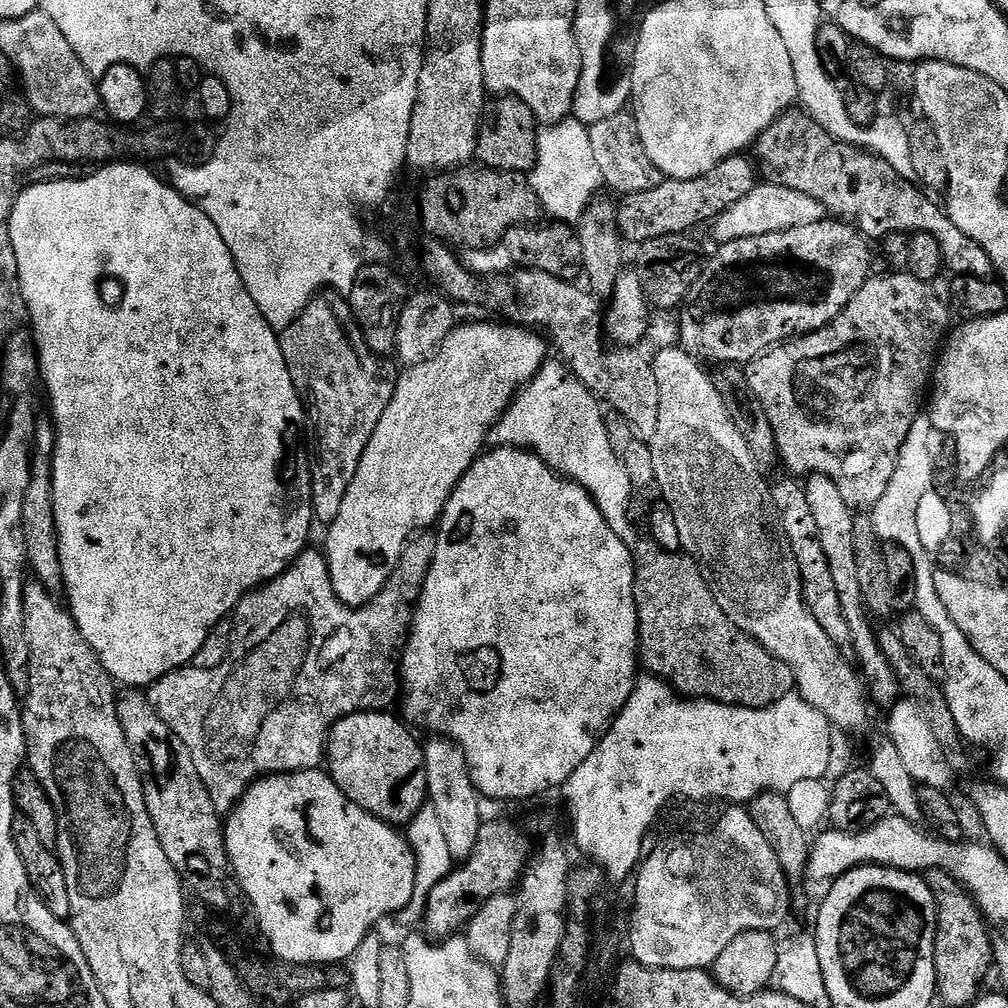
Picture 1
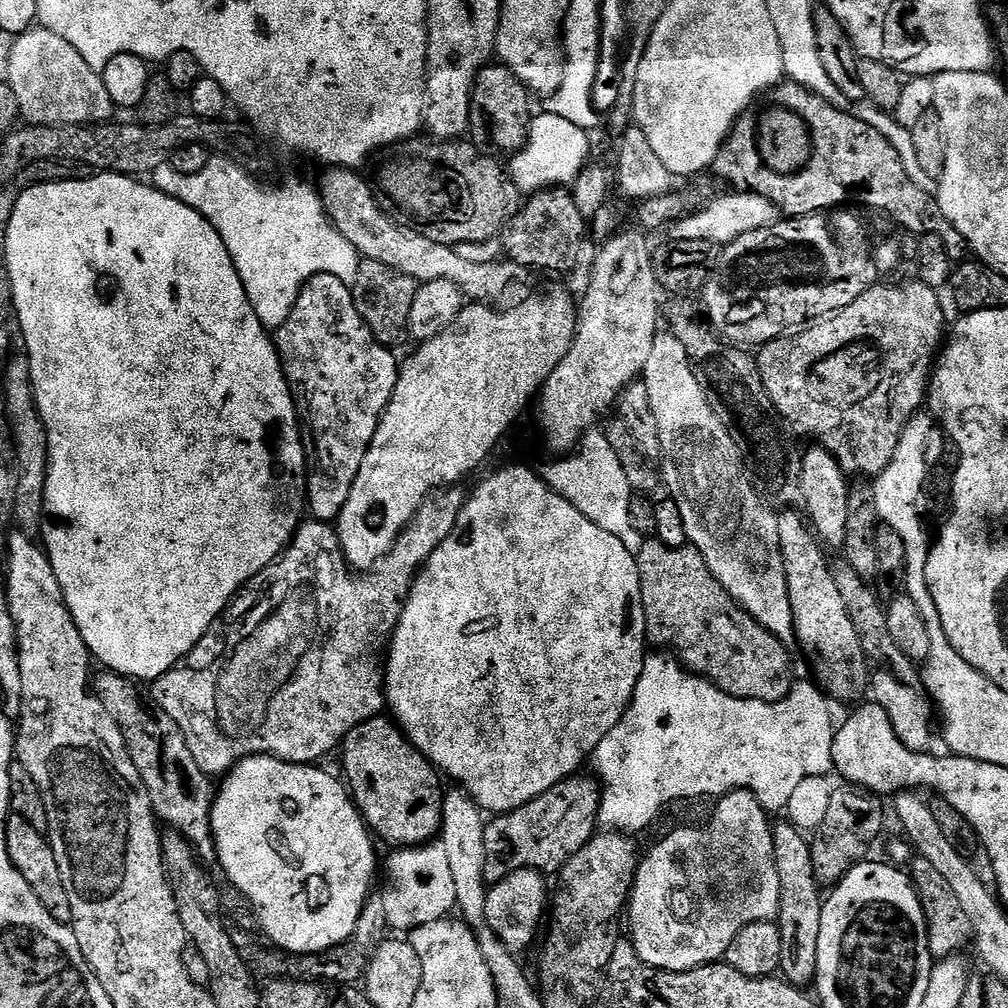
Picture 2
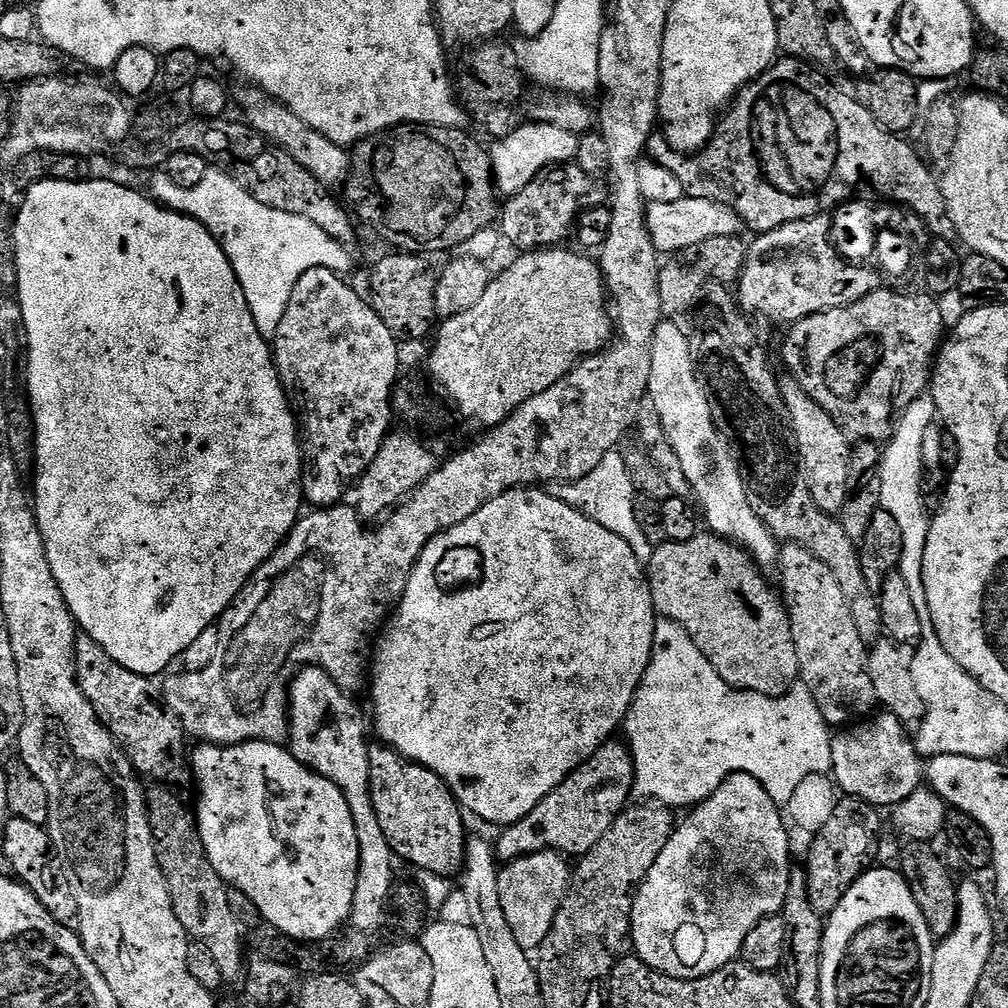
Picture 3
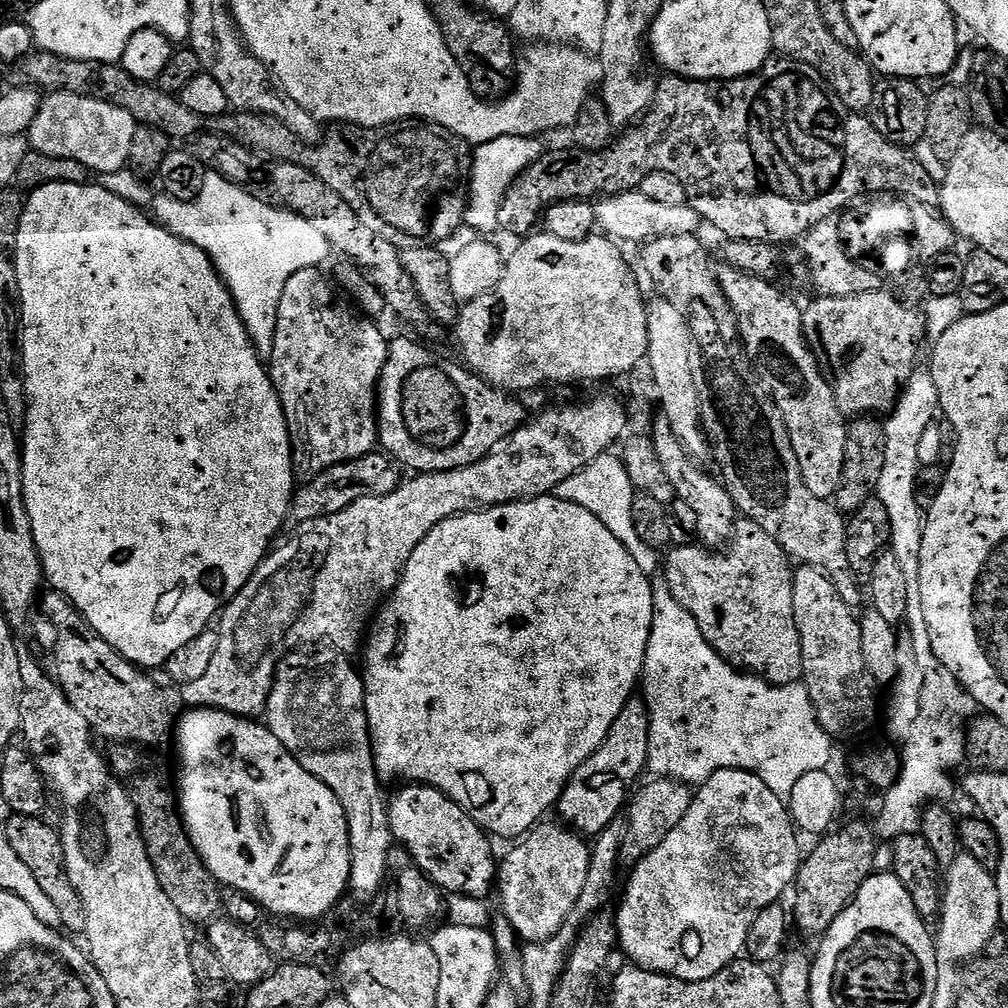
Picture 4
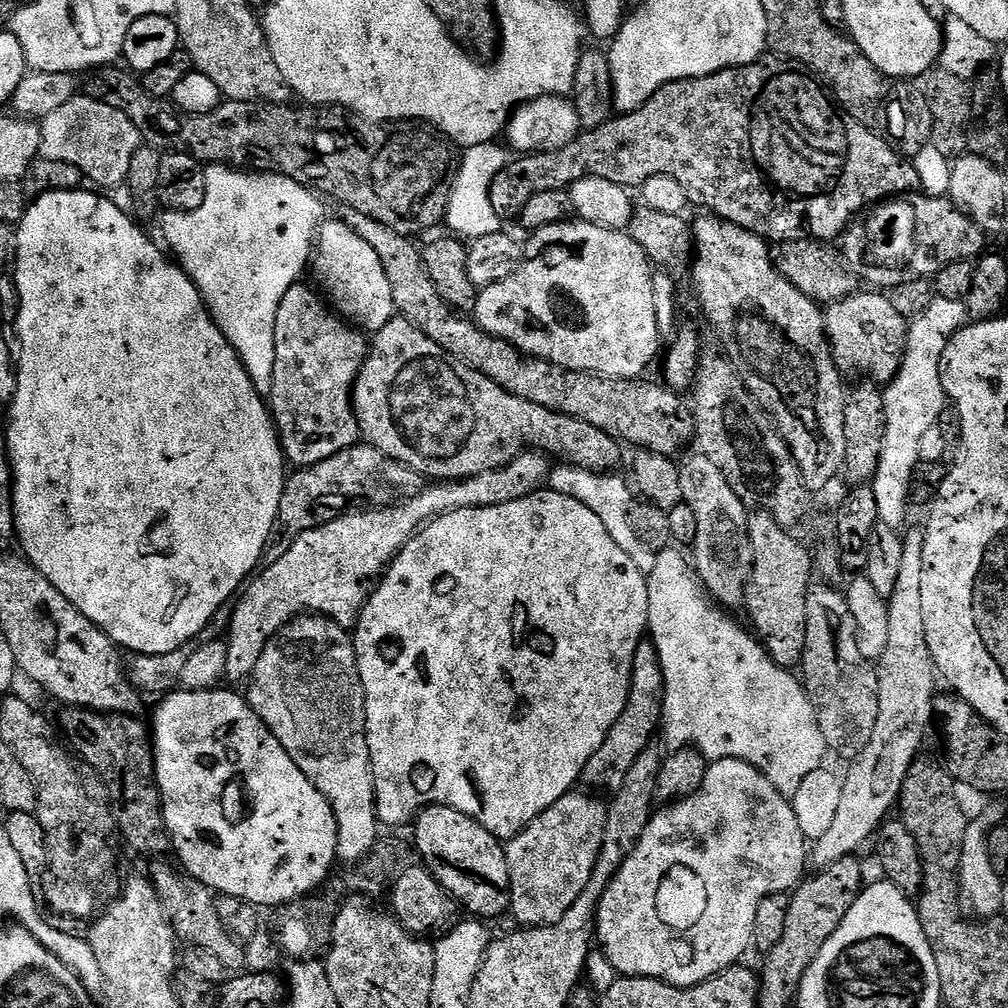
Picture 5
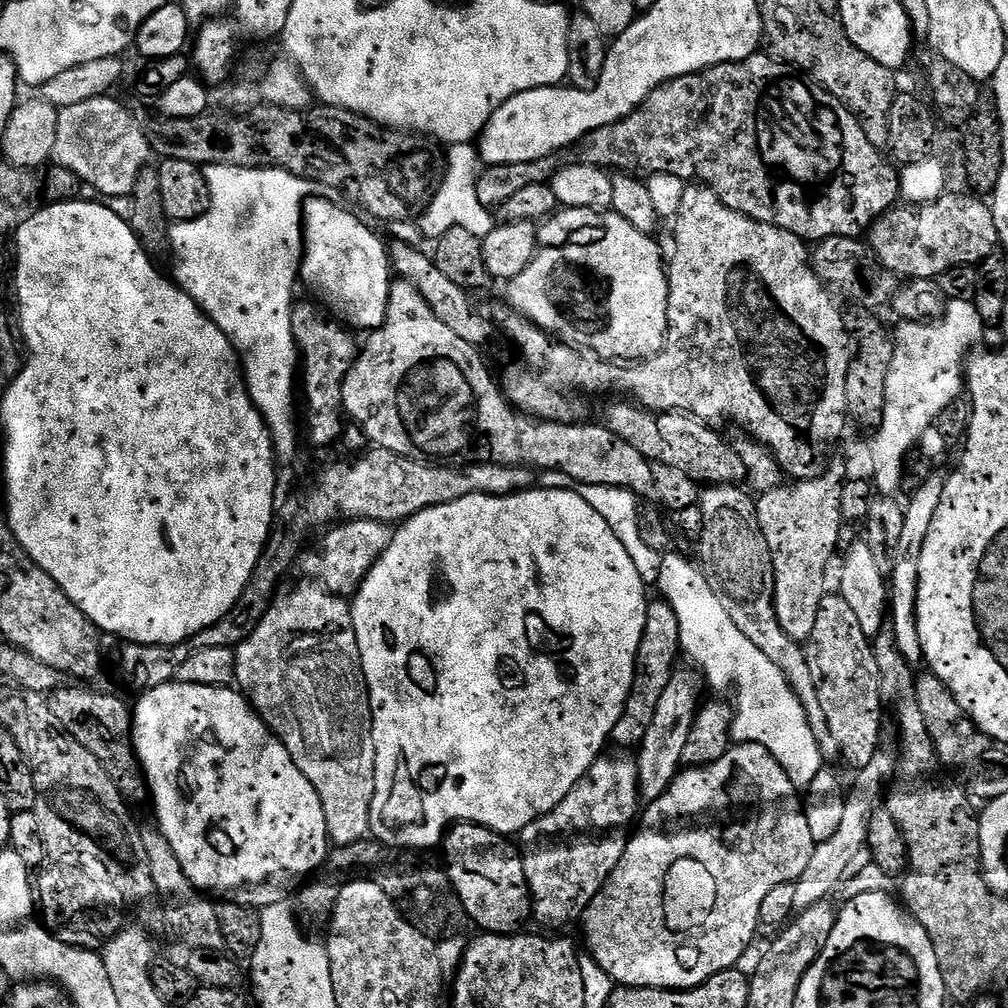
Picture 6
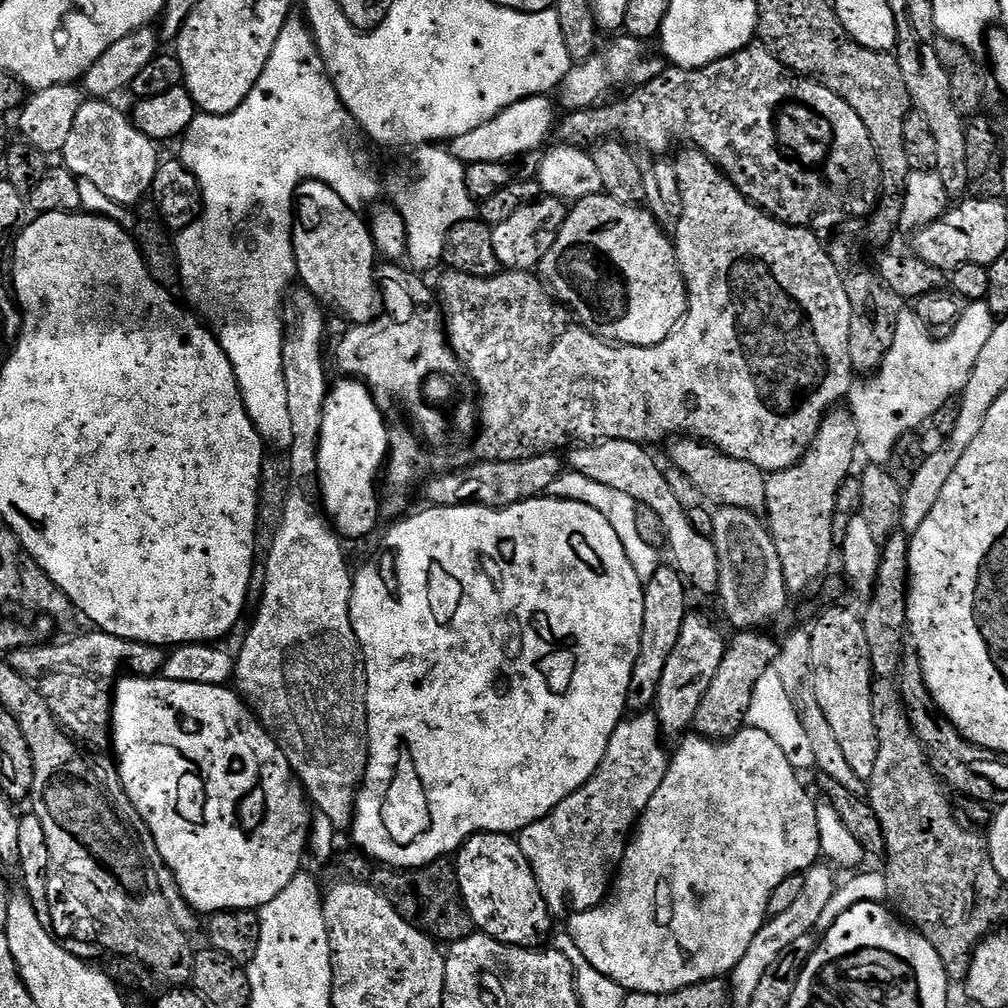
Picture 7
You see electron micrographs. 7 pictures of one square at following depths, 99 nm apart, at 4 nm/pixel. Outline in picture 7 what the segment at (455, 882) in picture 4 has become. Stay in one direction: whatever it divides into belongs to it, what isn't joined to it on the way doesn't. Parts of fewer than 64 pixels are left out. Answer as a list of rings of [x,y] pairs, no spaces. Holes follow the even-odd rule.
[[[479,832],[455,853],[454,863],[464,904],[473,925],[483,935],[503,944],[530,948],[553,931],[554,917],[542,898],[542,890],[538,890],[536,875],[526,854],[522,854],[519,839],[506,832]]]

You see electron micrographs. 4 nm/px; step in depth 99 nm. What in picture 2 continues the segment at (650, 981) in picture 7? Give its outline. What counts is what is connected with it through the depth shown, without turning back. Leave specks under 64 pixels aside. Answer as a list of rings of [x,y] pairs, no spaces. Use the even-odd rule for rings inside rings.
[[[743,790],[730,792],[727,796],[719,797],[716,809],[712,812],[712,821],[701,828],[676,828],[665,840],[660,840],[641,859],[640,869],[636,872],[636,885],[632,887],[630,903],[626,909],[627,919],[632,919],[632,933],[630,939],[636,952],[652,968],[661,968],[667,972],[688,972],[692,968],[701,968],[704,964],[715,964],[726,954],[730,942],[738,938],[738,934],[750,922],[762,922],[763,920],[776,920],[780,915],[780,875],[776,869],[771,855],[764,854],[761,860],[752,857],[752,824],[748,821],[748,807],[753,807],[754,797],[751,792]]]

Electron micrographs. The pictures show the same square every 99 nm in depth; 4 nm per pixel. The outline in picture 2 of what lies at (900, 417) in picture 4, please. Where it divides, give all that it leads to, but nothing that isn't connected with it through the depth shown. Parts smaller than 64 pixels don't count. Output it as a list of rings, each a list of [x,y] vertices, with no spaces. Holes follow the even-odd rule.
[[[919,412],[912,416],[904,427],[902,438],[899,439],[898,450],[891,459],[890,466],[875,477],[876,505],[883,525],[898,531],[906,545],[908,567],[908,588],[906,595],[918,602],[918,610],[922,610],[922,618],[932,620],[932,616],[939,614],[936,602],[932,598],[932,591],[928,588],[926,568],[931,552],[932,538],[922,522],[922,504],[924,502],[924,486],[930,473],[925,450],[927,448],[928,433],[934,427],[931,415]]]

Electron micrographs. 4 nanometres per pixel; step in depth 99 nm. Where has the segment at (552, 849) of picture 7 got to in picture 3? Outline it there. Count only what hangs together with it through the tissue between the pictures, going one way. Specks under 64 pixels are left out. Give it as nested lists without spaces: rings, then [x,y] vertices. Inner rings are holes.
[[[535,852],[507,861],[500,868],[498,894],[502,897],[506,922],[510,922],[514,938],[518,938],[518,946],[535,950],[546,942],[546,934],[550,934],[550,926],[554,926],[554,918],[572,885],[573,869],[570,864],[568,868],[567,863],[569,861],[559,852]]]

